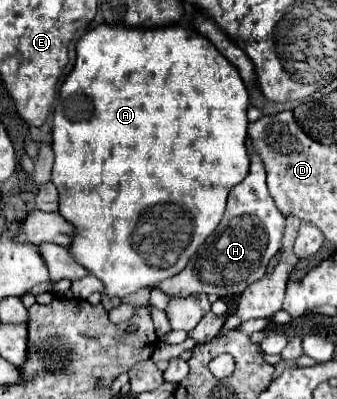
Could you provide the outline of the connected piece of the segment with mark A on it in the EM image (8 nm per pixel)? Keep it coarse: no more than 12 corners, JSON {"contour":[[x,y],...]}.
{"contour":[[100,25],[52,116],[70,255],[178,275],[250,169],[238,69]]}

